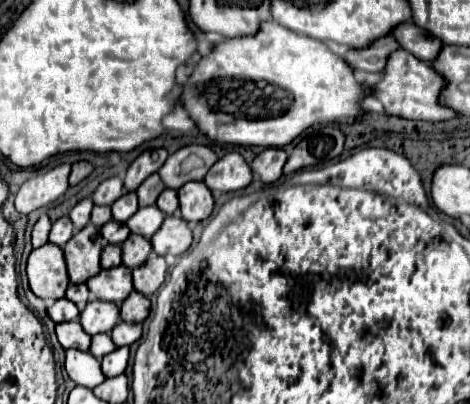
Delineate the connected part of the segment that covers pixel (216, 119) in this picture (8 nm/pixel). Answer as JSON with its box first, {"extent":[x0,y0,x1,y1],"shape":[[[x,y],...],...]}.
{"extent":[181,20,367,148],"shape":[[[267,20],[255,36],[223,40],[209,56],[201,58],[195,72],[189,76],[189,82],[183,84],[181,104],[189,110],[199,130],[211,140],[283,148],[315,124],[333,124],[341,118],[351,122],[357,120],[363,114],[361,100],[367,92],[367,86],[355,78],[355,70],[345,62],[345,58],[333,54],[321,40],[301,36],[275,20]]]}

